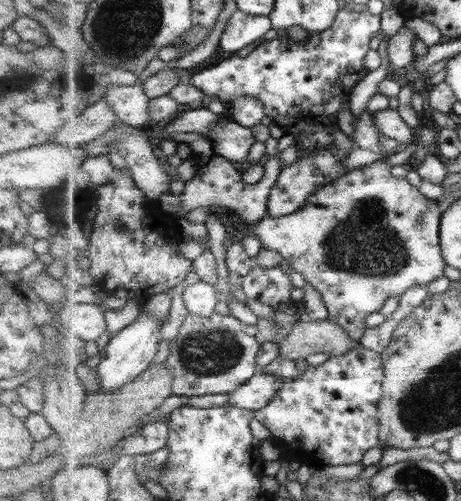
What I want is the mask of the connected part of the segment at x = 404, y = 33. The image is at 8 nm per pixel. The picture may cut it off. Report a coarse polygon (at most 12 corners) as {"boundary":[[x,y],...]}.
{"boundary":[[403,26],[388,42],[392,70],[400,76],[418,58],[414,31]]}

